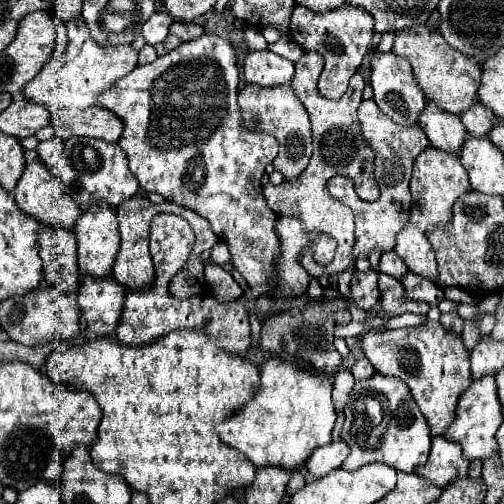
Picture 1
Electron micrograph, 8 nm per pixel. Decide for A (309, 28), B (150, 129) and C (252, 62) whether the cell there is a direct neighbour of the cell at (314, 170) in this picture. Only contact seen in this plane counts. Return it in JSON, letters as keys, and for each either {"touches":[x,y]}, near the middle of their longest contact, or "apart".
{"A":{"touches":[321,73]},"B":{"touches":[267,203]},"C":{"touches":[294,72]}}

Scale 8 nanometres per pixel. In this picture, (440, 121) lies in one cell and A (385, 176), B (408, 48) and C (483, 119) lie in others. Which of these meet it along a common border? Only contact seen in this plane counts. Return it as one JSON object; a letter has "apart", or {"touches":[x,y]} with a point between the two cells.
{"A":{"touches":[424,133]},"B":{"touches":[442,108]},"C":{"touches":[464,125]}}

